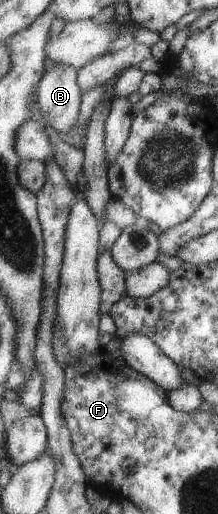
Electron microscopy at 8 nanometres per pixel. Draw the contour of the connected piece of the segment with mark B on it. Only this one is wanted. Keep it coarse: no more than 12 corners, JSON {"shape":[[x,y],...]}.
{"shape":[[53,62],[39,109],[63,134],[81,115],[84,91],[72,65]]}

